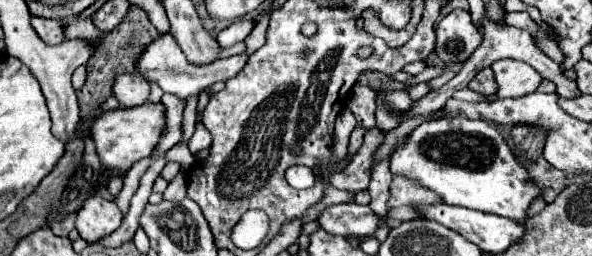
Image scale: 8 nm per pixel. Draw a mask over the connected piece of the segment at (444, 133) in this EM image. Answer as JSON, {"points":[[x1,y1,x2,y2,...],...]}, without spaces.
{"points":[[466,118,424,120,418,128,414,128,408,134,406,142,392,152,390,174,404,176,410,182,420,184,422,188,436,192,446,204,498,214,516,222,522,222,526,218,526,208,538,194,542,194,542,190,528,176,526,168,516,160,502,134,484,120,466,120]]}

